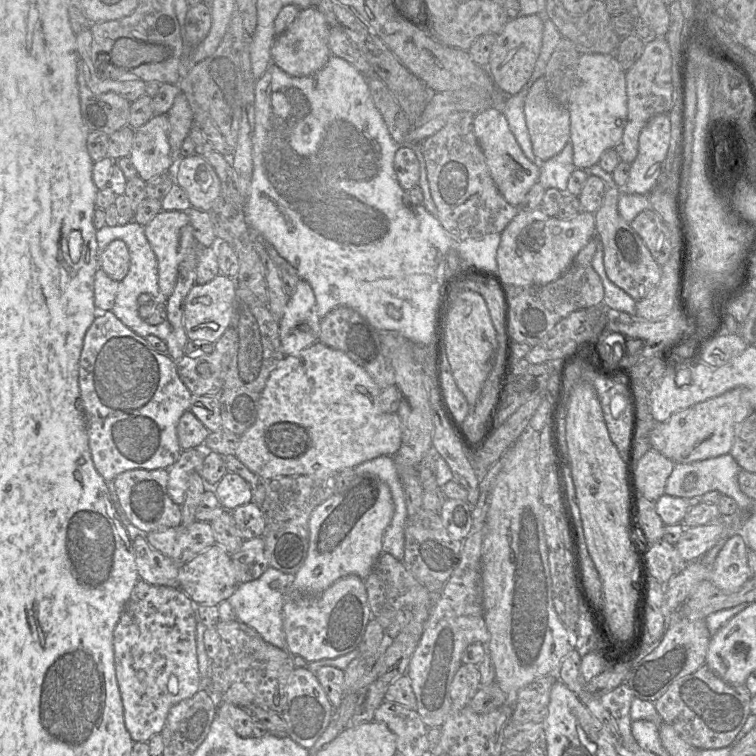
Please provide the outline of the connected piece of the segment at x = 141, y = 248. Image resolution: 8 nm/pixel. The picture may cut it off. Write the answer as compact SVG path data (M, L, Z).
M131 221L126 225L117 225L115 227L104 226L96 232L97 244L99 249L99 255L105 248L116 239L124 241L129 249L130 253L130 268L125 278L119 282L118 292L115 299L115 304L112 309L114 315L122 321L127 327L129 327L136 334L147 337L154 335L163 341L166 341L170 333L170 323L166 319L159 325L149 325L144 319L142 319L138 312L138 297L141 294L150 294L157 300L157 303L161 299L161 291L158 284L158 262L156 255L147 240L144 232L144 226L138 224L135 221Z

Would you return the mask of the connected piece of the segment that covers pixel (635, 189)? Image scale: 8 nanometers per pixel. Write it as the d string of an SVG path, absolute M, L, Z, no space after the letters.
M668 114L652 117L640 132L638 154L631 163L628 180L622 192L648 195L663 169L671 138Z

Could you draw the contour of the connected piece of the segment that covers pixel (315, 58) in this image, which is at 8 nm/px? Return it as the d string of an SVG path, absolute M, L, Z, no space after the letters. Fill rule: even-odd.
M314 6L302 9L288 29L277 36L271 47L272 63L292 77L306 77L321 70L331 54L328 40L330 26Z

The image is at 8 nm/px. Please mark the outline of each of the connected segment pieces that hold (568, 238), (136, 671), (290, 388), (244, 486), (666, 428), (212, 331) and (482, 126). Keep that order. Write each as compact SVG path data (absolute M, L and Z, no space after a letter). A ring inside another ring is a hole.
M540 208L519 211L501 233L497 250L498 274L507 286L543 286L561 277L572 261L595 236L595 215L579 212L573 218L561 220L548 217Z
M139 581L127 601L114 633L114 655L116 679L119 685L124 708L124 723L134 742L147 742L154 735L161 734L170 708L178 702L192 697L201 688L196 652L195 603L178 587L150 585Z
M317 341L302 351L286 355L271 372L263 390L260 392L259 410L256 421L239 437L235 456L250 471L258 475L262 481L270 481L285 476L326 477L329 474L338 474L346 468L354 468L356 465L379 456L394 456L401 447L402 424L397 413L385 413L382 411L380 405L381 391L366 370L355 363L346 353L330 348L322 342Z
M227 472L215 487L221 506L228 511L252 501L252 488L240 475Z
M734 388L720 396L708 399L678 411L663 423L656 423L650 435L651 448L677 463L691 463L728 454L734 442L735 430L752 412L749 390Z
M218 274L204 285L194 284L184 304L184 328L190 341L215 343L230 327L236 282L223 274Z
M488 108L475 115L474 133L498 191L510 205L519 207L529 190L538 182L540 167L524 155L501 108Z

